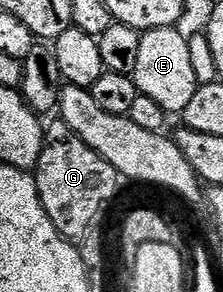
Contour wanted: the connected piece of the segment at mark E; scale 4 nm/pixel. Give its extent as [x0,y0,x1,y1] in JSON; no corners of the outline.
[134,27,198,114]

